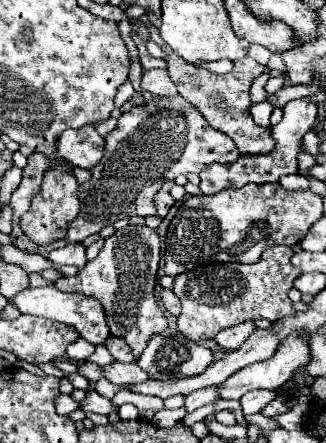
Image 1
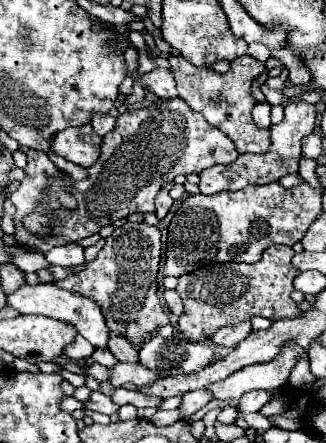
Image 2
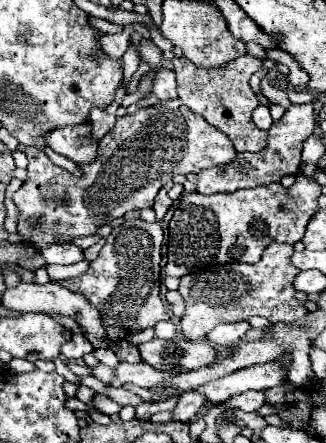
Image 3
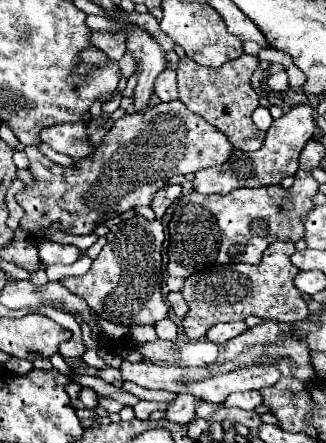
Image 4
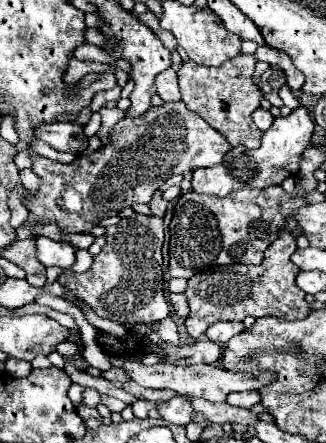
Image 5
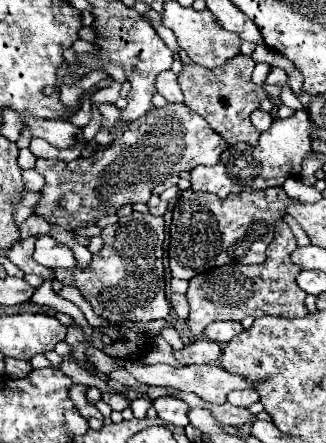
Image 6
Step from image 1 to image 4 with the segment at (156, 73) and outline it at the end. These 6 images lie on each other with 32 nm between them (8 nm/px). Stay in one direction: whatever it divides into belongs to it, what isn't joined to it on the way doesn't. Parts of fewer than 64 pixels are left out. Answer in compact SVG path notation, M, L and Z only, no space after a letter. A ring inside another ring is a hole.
M164 70L160 72L160 76L156 78L154 84L154 92L160 96L162 102L172 102L178 100L178 84L176 84L176 72L174 70Z

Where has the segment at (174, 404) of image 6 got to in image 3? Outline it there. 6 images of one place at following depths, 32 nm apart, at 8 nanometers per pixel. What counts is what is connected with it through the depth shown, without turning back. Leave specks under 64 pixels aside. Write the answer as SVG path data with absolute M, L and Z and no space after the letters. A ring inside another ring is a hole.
M182 392L178 396L178 404L174 406L172 414L174 414L174 420L176 422L190 422L198 408L206 402L206 398L202 394L196 394L196 392Z

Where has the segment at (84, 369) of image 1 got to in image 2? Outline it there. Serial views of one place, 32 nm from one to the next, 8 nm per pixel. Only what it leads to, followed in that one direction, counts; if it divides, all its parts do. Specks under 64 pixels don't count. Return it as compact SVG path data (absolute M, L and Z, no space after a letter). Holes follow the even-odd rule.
M92 364L92 366L86 366L86 374L100 380L100 382L108 382L108 368L102 366L102 364Z

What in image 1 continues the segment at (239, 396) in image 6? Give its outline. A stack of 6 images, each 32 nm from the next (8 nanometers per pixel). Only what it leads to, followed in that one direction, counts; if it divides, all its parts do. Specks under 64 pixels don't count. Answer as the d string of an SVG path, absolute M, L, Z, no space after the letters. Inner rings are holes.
M252 390L248 394L244 394L240 398L240 404L242 404L242 412L244 414L256 414L260 412L270 400L276 398L276 392L270 392L270 390Z

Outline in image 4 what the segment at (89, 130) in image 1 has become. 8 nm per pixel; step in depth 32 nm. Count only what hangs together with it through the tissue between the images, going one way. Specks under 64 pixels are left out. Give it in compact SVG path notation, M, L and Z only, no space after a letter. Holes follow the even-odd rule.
M84 122L48 126L40 132L40 140L46 142L52 150L64 152L64 154L72 156L74 160L86 158L90 152L94 152L94 148L90 146Z

